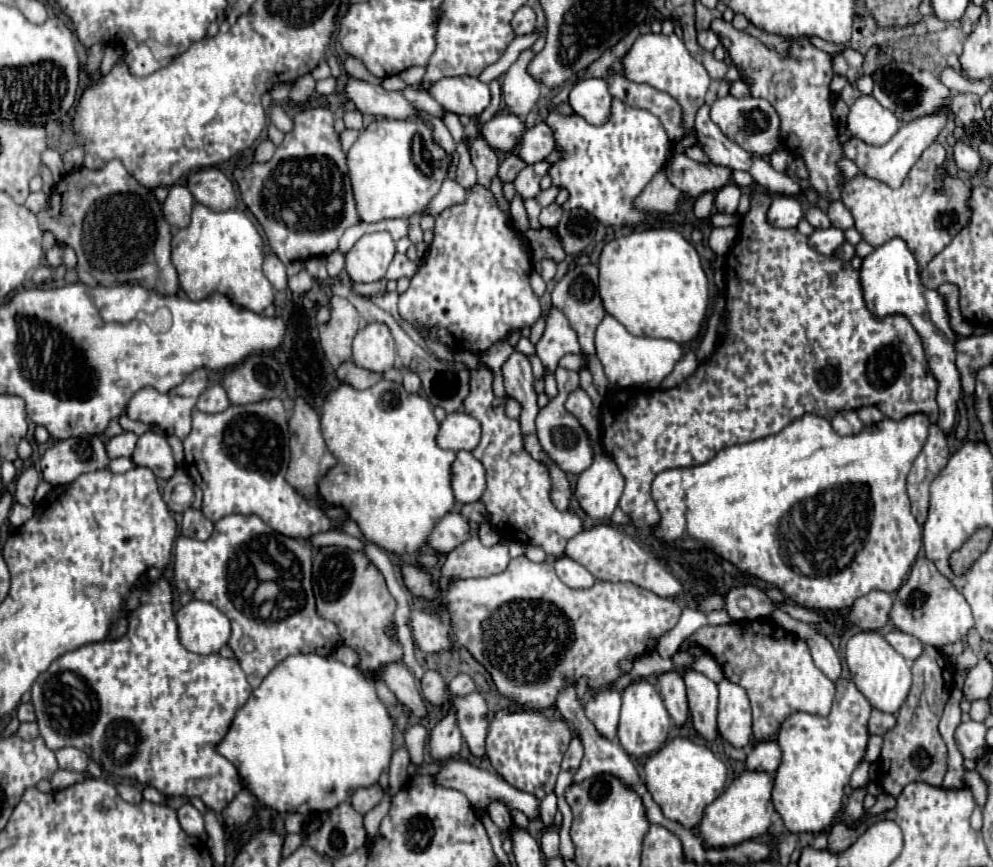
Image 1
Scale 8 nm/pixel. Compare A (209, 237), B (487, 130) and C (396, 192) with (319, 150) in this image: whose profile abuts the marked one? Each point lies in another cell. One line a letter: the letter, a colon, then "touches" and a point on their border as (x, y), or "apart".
A: touches (260, 230)
B: apart
C: touches (351, 187)

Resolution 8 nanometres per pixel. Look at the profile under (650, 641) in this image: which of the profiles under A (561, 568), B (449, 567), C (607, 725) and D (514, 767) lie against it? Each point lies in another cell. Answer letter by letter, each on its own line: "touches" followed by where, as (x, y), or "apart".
A: touches (565, 583)
B: touches (478, 576)
C: touches (599, 689)
D: touches (530, 709)

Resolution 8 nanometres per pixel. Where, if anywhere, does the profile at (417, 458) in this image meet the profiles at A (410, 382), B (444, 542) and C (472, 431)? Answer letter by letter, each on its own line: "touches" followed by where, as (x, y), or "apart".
A: touches (406, 390)
B: touches (435, 526)
C: touches (439, 445)

